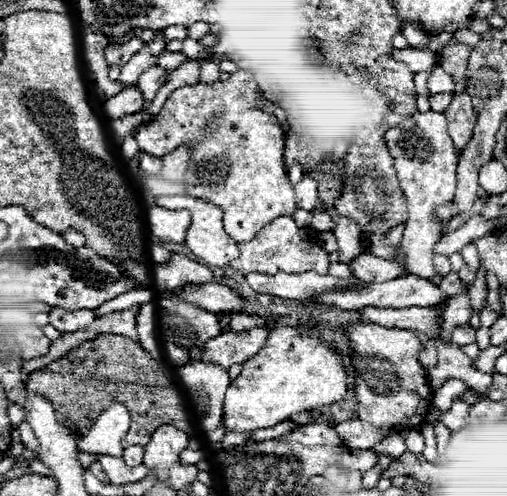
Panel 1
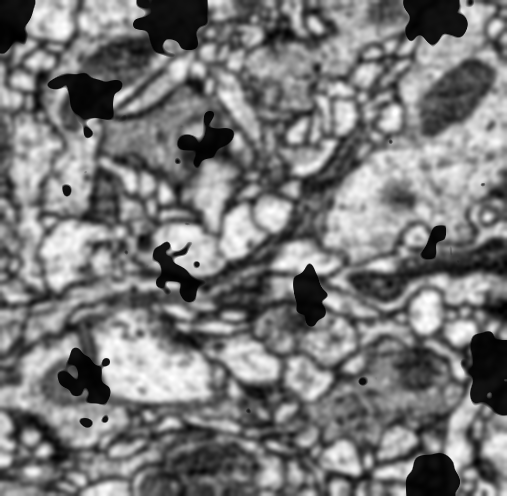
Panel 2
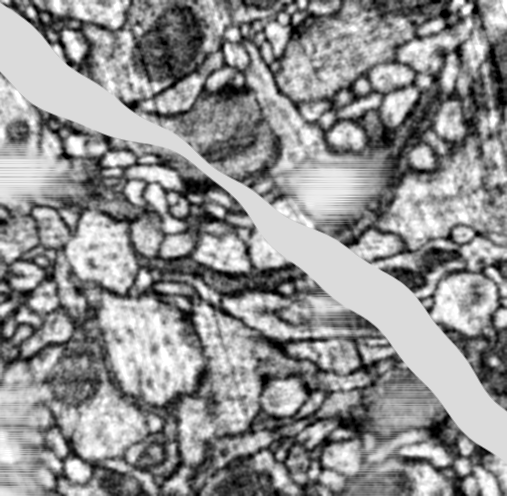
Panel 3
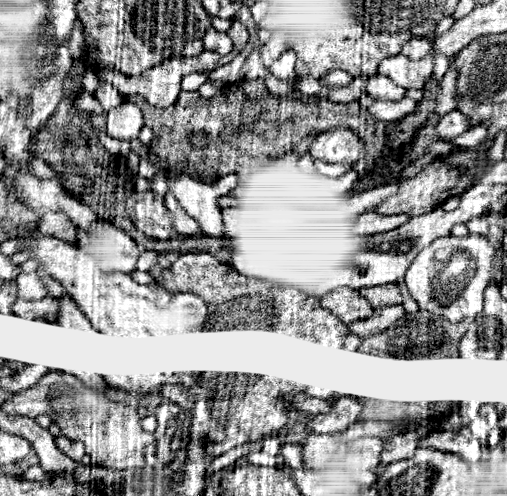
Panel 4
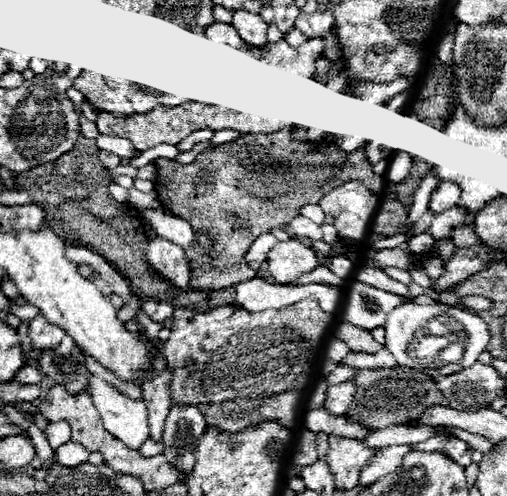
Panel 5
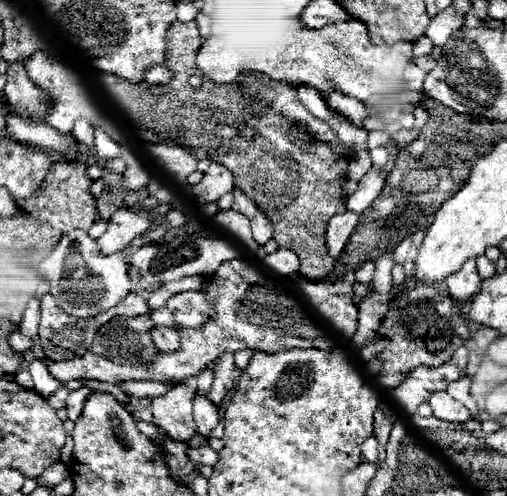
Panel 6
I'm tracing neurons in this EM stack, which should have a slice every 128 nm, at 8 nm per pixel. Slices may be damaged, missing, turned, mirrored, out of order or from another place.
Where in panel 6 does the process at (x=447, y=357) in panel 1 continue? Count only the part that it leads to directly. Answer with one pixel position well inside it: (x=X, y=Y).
(x=464, y=285)

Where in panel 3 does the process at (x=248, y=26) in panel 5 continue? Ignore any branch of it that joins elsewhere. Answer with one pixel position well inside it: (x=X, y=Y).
(x=298, y=141)

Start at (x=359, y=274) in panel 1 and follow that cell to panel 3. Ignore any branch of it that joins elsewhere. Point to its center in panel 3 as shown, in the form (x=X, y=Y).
(x=146, y=239)

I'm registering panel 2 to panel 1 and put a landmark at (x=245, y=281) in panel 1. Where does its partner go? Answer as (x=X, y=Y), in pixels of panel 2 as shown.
(x=211, y=284)

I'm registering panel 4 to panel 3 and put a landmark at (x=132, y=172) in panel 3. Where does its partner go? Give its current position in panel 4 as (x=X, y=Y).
(x=137, y=144)

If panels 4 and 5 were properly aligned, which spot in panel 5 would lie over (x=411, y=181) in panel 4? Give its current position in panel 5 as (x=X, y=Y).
(x=393, y=243)

